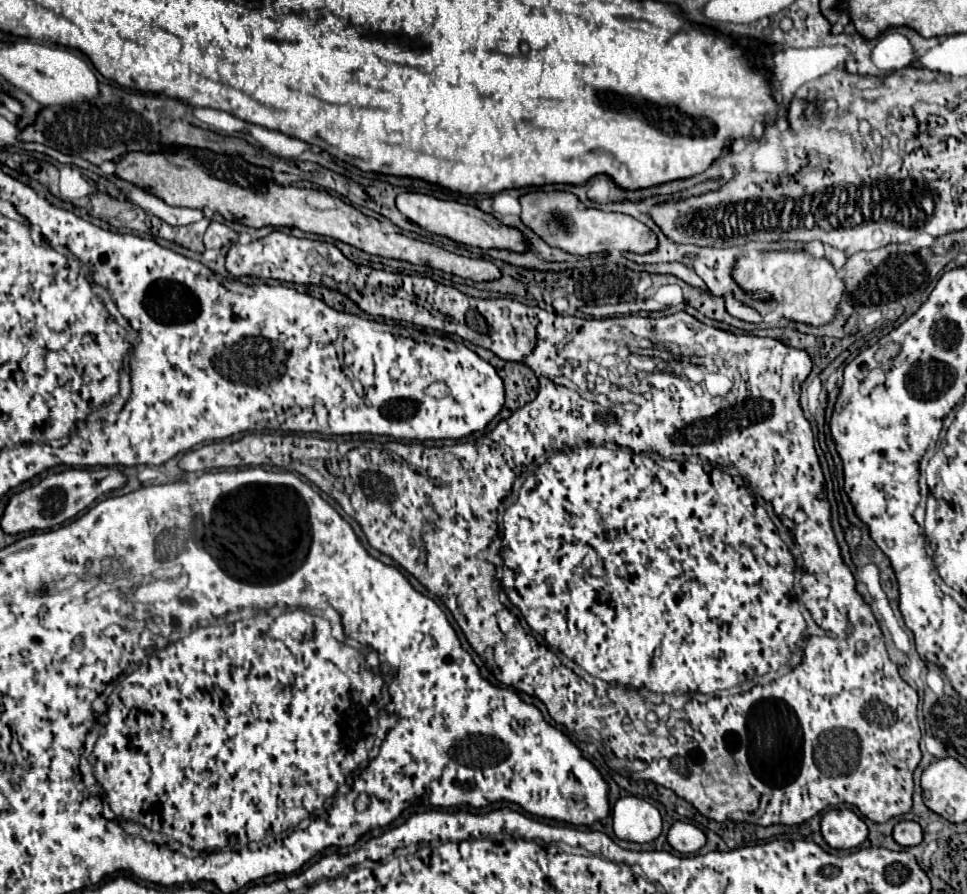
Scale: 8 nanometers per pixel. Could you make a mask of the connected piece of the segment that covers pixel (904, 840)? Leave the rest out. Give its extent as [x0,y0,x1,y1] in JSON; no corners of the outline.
[893,820,923,848]

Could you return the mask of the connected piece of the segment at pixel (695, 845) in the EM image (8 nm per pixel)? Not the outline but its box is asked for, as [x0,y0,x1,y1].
[667,821,707,854]

